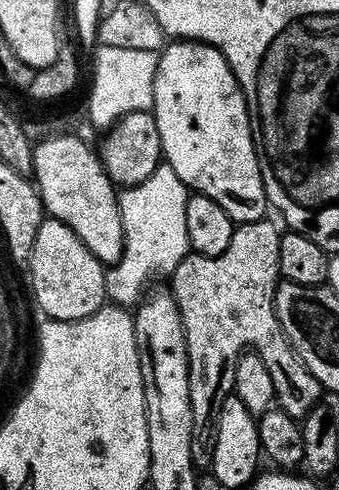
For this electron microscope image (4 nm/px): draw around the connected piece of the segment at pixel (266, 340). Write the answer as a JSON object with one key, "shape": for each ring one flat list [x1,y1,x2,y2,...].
{"shape":[[243,221,235,228,232,243,228,243,228,251,215,257,187,252,186,258,174,269,168,285,174,294,174,302,178,305,180,319,184,323,184,335,188,347,188,363,190,364,190,402,194,424,199,430,211,428,218,407,222,400,234,392,234,376,239,357,247,350,260,355,264,359,264,367,268,367,268,375,272,375,272,387,277,404,292,418,306,418,323,400,322,384,308,371,308,367,298,353,290,346,290,341,280,327,280,319,274,306,274,292,280,280,278,264,280,263,280,229,270,222]]}

